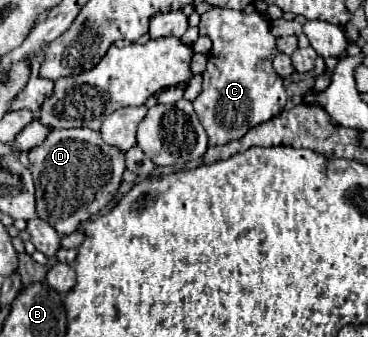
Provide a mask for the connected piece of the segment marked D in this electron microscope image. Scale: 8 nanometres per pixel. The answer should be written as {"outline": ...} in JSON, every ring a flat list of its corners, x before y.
{"outline":[[51,129,45,141,29,151,29,161,31,161,31,173,37,189,37,217,47,221,55,231,63,237,73,233,81,223,89,221,91,217,99,215,99,211,115,197,119,185,121,185,121,175,125,171,125,151,119,147,107,145,101,139,99,131,93,129]]}

